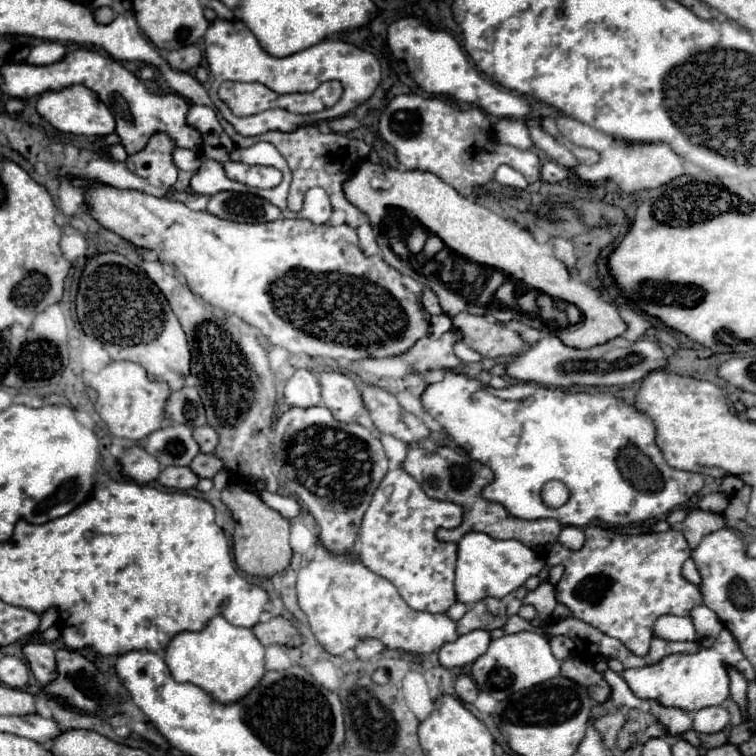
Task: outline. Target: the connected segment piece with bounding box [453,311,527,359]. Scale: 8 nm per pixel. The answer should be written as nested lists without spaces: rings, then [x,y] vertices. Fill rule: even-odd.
[[[459,313],[453,317],[453,327],[461,329],[465,343],[479,351],[483,357],[495,359],[503,355],[519,355],[525,349],[525,341],[519,333],[507,329],[499,321],[489,321],[485,315]]]

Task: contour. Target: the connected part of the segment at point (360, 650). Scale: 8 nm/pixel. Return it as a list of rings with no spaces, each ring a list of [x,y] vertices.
[[[365,639],[365,641],[361,641],[361,643],[355,647],[355,655],[357,655],[359,659],[373,659],[373,657],[379,655],[383,649],[385,649],[385,647],[381,645],[381,641],[377,641],[377,639]]]

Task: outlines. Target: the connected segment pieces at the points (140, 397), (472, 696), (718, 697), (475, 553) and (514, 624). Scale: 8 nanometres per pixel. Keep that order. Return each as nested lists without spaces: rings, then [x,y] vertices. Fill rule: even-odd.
[[[111,361],[99,373],[85,373],[83,381],[87,387],[95,389],[97,393],[95,409],[111,435],[141,441],[151,431],[161,427],[165,403],[171,391],[169,385],[165,385],[163,381],[149,381],[141,365],[129,361]]]
[[[459,675],[455,681],[455,693],[463,703],[473,703],[479,695],[479,689],[469,675]]]
[[[723,629],[715,641],[713,647],[705,649],[701,647],[699,653],[679,653],[679,655],[669,655],[665,659],[661,659],[659,663],[651,665],[651,667],[641,667],[641,669],[625,669],[621,675],[625,679],[625,683],[629,685],[629,689],[641,697],[641,699],[653,699],[659,705],[665,707],[677,707],[683,709],[687,713],[691,711],[699,711],[703,707],[711,707],[711,705],[721,705],[727,697],[729,697],[729,677],[727,671],[723,667],[723,663],[731,663],[731,665],[739,665],[741,673],[751,673],[749,679],[755,679],[755,671],[751,667],[751,663],[747,661],[747,657],[741,653],[737,641],[733,639],[733,635]]]
[[[467,533],[457,543],[457,551],[459,559],[455,571],[455,591],[457,601],[463,601],[465,605],[471,605],[485,597],[503,599],[505,595],[519,589],[531,575],[539,575],[545,567],[545,561],[539,559],[535,551],[525,547],[521,541],[499,541],[485,533]]]
[[[519,615],[509,617],[509,619],[507,619],[507,623],[505,623],[505,627],[503,627],[503,631],[505,631],[505,633],[519,633],[519,631],[527,631],[527,629],[533,629],[533,627],[531,627],[531,623],[529,623],[529,621],[525,621],[525,619],[521,619]]]

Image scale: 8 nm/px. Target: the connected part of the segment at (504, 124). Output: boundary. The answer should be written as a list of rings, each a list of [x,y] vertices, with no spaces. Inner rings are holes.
[[[499,119],[493,127],[497,141],[503,145],[511,145],[517,149],[531,149],[533,141],[529,137],[529,129],[521,119]]]

